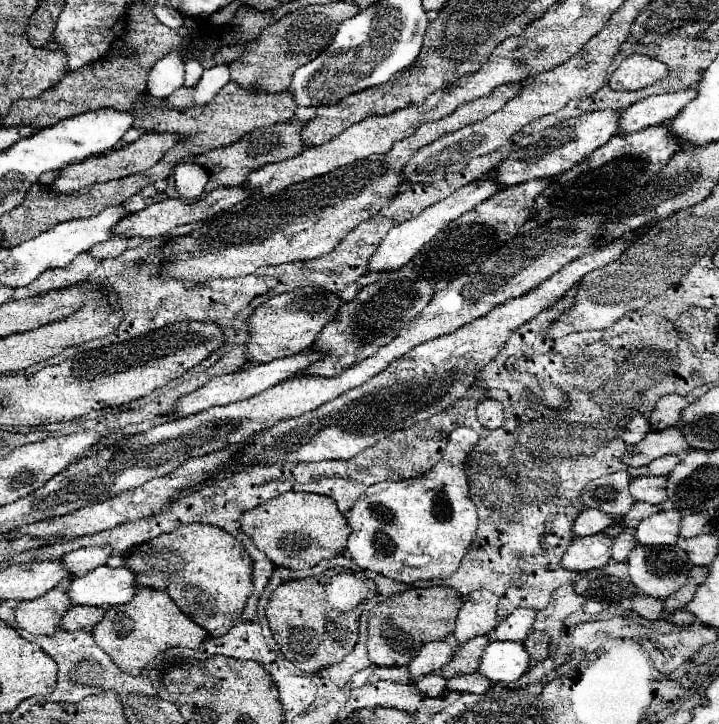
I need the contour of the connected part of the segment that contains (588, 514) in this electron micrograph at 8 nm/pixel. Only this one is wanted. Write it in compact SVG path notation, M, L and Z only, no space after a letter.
M588 508L578 516L578 522L574 522L572 530L576 536L592 536L592 534L604 532L612 524L614 524L614 516L598 508Z

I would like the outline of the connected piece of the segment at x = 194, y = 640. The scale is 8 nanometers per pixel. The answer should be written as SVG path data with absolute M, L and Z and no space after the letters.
M142 586L138 588L130 604L106 610L104 620L92 630L92 636L94 642L104 652L108 652L108 656L116 662L122 672L138 676L160 652L172 646L184 646L192 650L200 648L200 644L208 638L208 632L190 618L186 618L166 592Z

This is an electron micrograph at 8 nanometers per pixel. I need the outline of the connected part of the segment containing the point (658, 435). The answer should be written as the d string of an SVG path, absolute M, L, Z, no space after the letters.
M672 426L662 432L658 432L658 430L650 432L650 436L646 436L646 440L628 448L628 452L624 454L622 460L628 466L646 466L660 456L680 454L686 450L690 450L690 444L684 440L682 428Z

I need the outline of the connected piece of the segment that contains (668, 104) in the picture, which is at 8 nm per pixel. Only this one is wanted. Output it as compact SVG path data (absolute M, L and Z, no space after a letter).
M684 88L674 94L658 94L658 96L648 96L630 108L620 112L620 130L618 134L630 134L644 130L648 126L672 120L682 112L682 108L698 96L696 88Z

